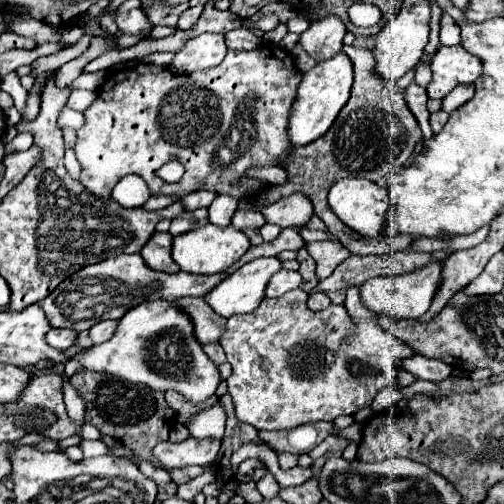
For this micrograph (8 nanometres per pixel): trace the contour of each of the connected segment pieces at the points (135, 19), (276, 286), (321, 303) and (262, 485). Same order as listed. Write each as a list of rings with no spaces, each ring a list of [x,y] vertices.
[[[130,10],[130,12],[118,12],[116,14],[116,26],[120,32],[124,34],[138,34],[138,32],[146,32],[150,34],[152,24],[150,20],[144,16],[142,10]]]
[[[278,270],[270,278],[270,282],[266,286],[266,296],[268,298],[280,298],[282,294],[298,288],[300,282],[302,282],[302,278],[300,278],[298,272],[294,272],[294,270]]]
[[[312,292],[312,294],[308,296],[308,308],[310,308],[310,310],[318,312],[318,310],[324,310],[326,306],[330,306],[330,298],[328,298],[326,294],[322,294],[322,292]]]
[[[269,471],[266,472],[264,478],[256,482],[256,487],[264,499],[270,499],[277,496],[280,490],[278,482]]]

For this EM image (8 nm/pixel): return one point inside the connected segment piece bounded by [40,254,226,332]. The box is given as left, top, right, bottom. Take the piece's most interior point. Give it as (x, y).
(104, 291)

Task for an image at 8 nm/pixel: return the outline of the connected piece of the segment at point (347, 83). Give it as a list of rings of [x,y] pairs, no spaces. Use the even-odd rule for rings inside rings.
[[[344,52],[336,54],[330,62],[320,62],[312,70],[302,74],[302,82],[298,86],[298,94],[294,100],[294,106],[290,108],[290,122],[288,122],[288,140],[292,146],[304,146],[314,142],[316,138],[324,136],[332,122],[336,120],[338,112],[346,104],[346,98],[350,96],[354,74],[352,74],[352,62],[346,58]]]

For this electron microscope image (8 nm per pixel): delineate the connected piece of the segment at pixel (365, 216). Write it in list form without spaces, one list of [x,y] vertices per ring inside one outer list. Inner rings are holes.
[[[342,178],[328,190],[328,204],[332,212],[352,230],[360,234],[368,234],[372,238],[382,238],[382,230],[386,226],[386,214],[390,210],[390,198],[384,188],[364,178]]]

